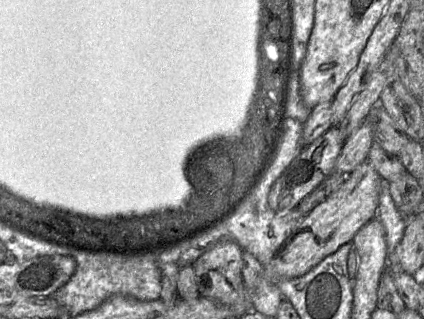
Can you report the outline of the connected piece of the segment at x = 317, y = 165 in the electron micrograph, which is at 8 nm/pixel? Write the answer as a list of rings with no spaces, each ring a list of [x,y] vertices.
[[[334,125],[313,143],[305,146],[300,155],[271,186],[267,198],[270,208],[274,211],[282,211],[297,207],[334,171],[345,142],[346,138],[342,129]]]

